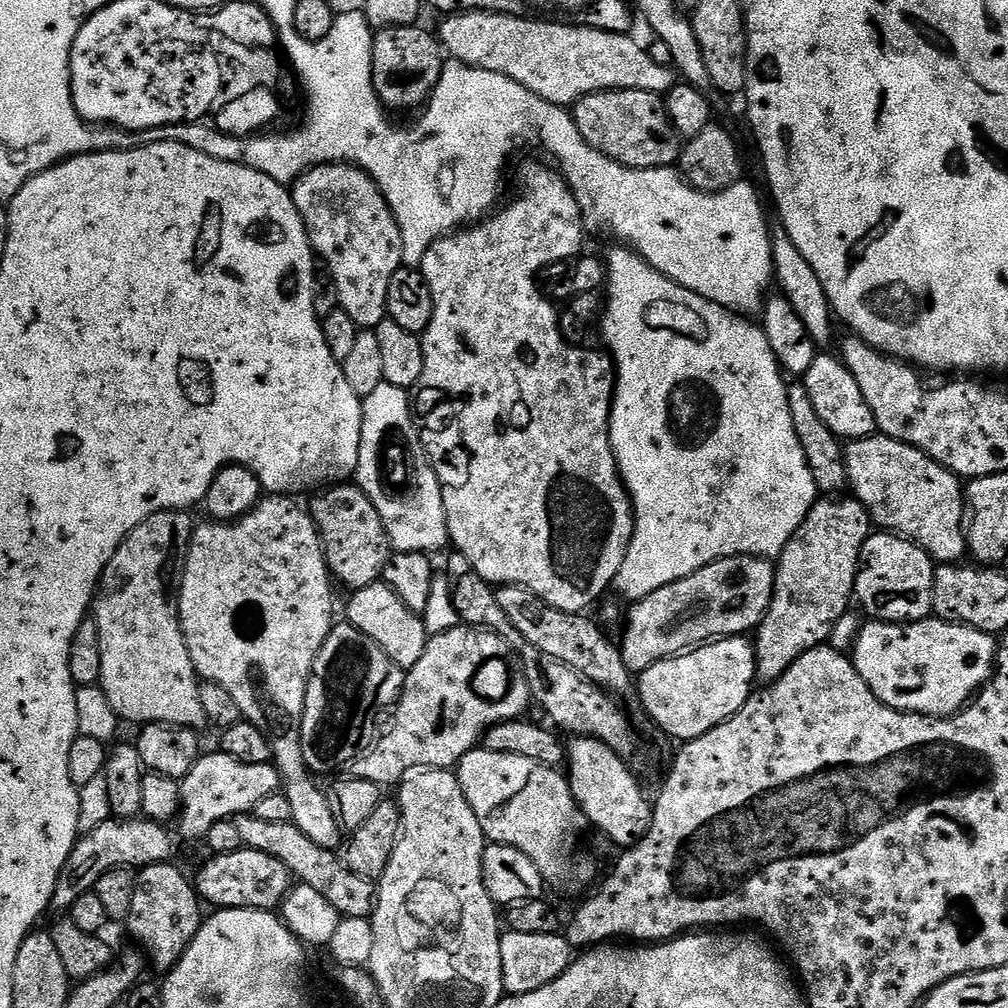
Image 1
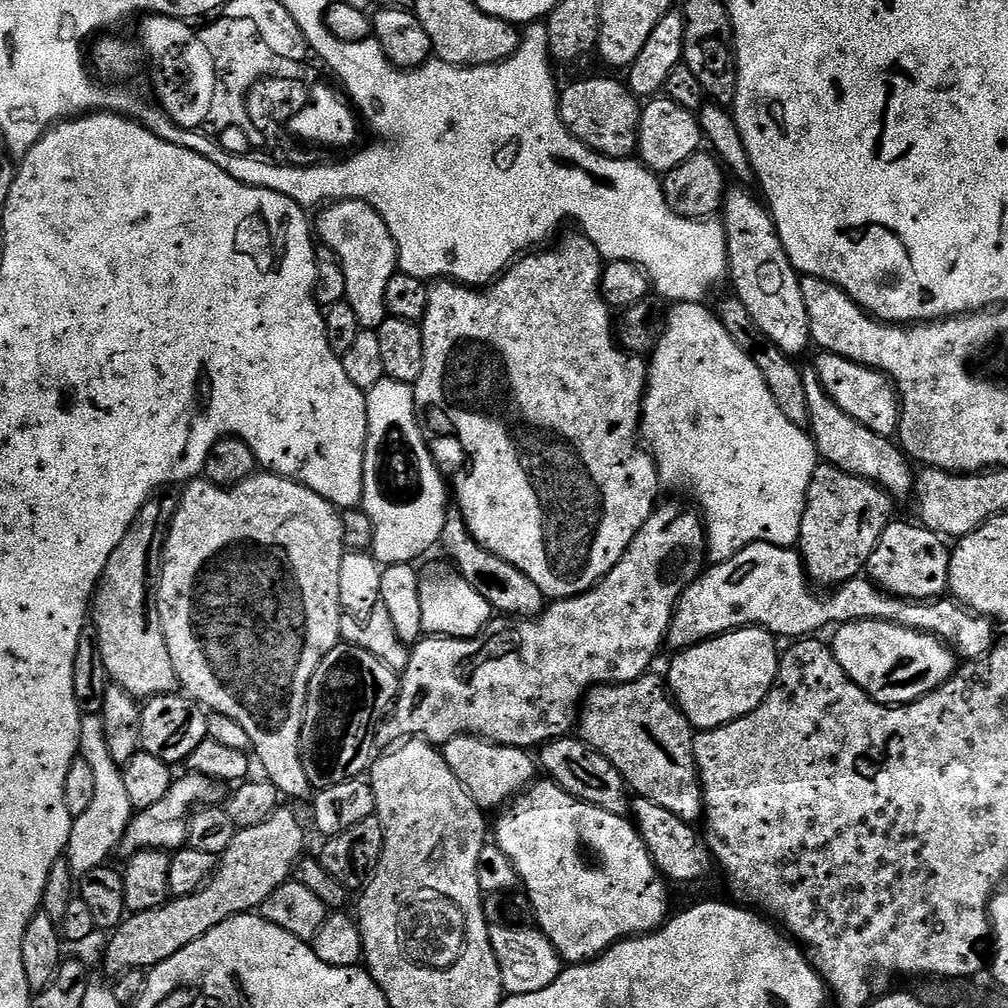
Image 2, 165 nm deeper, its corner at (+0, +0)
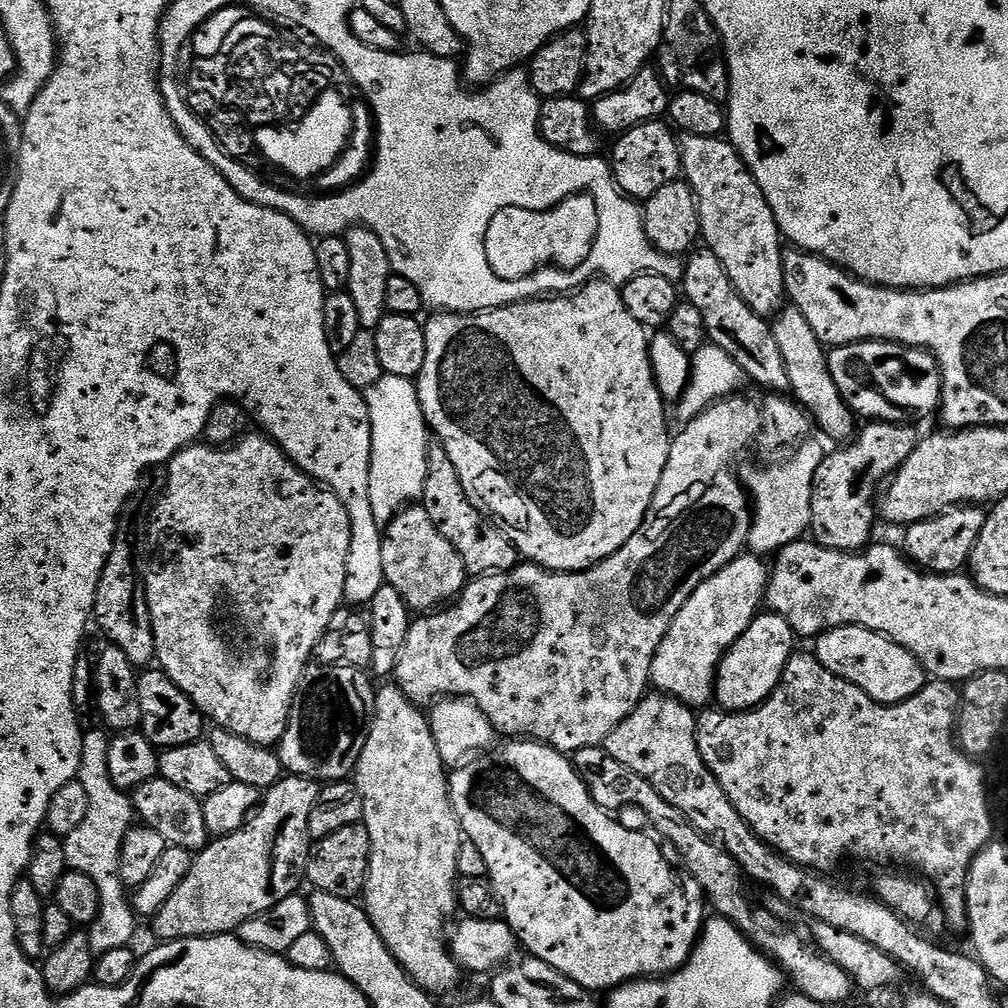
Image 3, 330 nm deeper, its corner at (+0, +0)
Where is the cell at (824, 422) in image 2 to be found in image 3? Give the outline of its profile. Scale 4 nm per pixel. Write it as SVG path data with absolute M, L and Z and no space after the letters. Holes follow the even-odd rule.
M791 306L785 307L780 315L771 321L771 326L782 358L786 361L786 375L790 377L791 395L811 416L813 425L817 429L821 428L830 439L840 440L836 442L851 441L858 424L857 417L852 407L842 398L842 394L838 394L838 386L834 386L834 378L830 374L826 346L820 341L818 334L814 334L810 322L806 322L802 310Z

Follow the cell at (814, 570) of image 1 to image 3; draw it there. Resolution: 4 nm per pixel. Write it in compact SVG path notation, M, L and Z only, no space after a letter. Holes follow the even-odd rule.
M873 420L865 423L855 433L851 442L845 443L837 452L829 451L824 457L822 466L818 466L818 474L814 474L814 486L812 487L812 501L810 502L810 514L812 526L810 536L815 543L824 548L833 548L839 552L859 552L869 547L873 539L872 527L878 521L878 488L876 484L883 485L898 469L910 454L920 444L921 433L916 433L911 423L891 424L885 420Z

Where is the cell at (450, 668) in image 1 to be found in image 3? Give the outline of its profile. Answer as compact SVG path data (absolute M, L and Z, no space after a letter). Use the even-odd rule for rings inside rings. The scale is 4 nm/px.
M733 394L705 408L698 415L691 417L688 424L680 433L671 437L670 454L666 458L666 470L662 470L662 478L658 478L658 490L654 490L654 498L650 502L650 510L638 526L638 530L620 549L602 563L595 564L585 572L549 572L531 562L521 562L508 572L494 572L491 576L477 576L465 583L464 591L451 606L431 614L421 615L413 619L410 630L406 634L406 646L402 646L402 654L396 663L394 683L406 694L406 698L417 706L428 706L437 698L463 698L473 700L480 707L482 714L490 718L497 733L504 738L531 738L541 744L548 744L557 752L571 754L583 748L594 748L603 745L604 739L632 712L632 708L643 700L650 688L652 678L652 663L654 654L662 642L662 638L670 630L678 610L718 570L722 570L731 560L736 559L745 551L748 535L752 529L753 509L750 507L750 497L742 483L741 477L736 476L732 463L743 448L748 448L757 440L764 448L784 448L787 444L795 445L803 441L813 431L811 416L796 402L784 394L765 395L764 404L751 400L748 396Z

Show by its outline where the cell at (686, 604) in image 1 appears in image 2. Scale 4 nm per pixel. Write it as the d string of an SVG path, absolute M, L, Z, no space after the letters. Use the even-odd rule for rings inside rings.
M766 542L752 544L734 554L734 558L712 564L680 595L672 625L668 627L667 643L672 643L673 649L683 650L724 632L750 627L764 628L776 638L808 638L820 634L823 628L831 629L855 620L885 620L935 636L961 661L967 662L979 660L998 640L992 629L995 628L993 621L969 612L951 598L937 598L931 602L900 600L880 591L867 578L848 580L833 587L829 596L816 597L811 587L804 561L795 547L779 548Z

